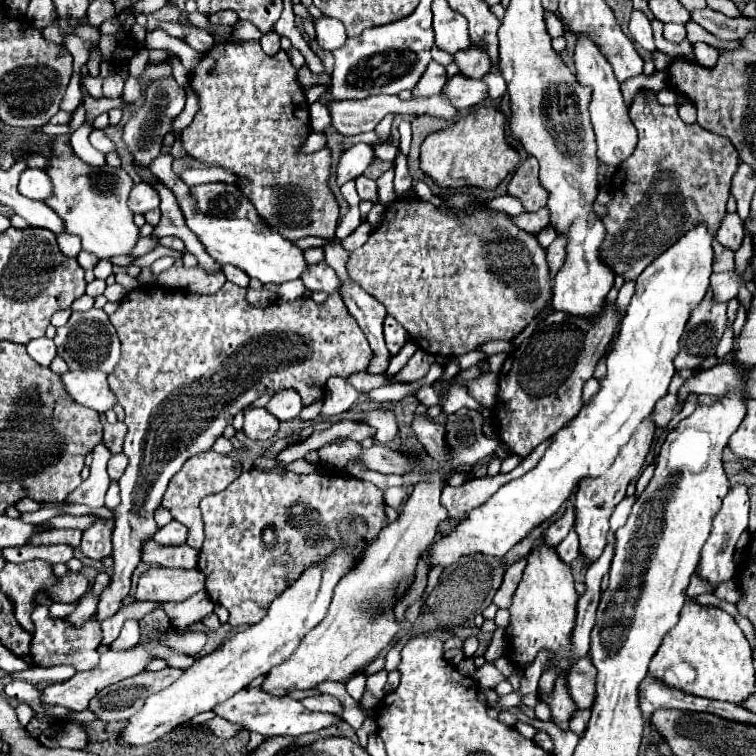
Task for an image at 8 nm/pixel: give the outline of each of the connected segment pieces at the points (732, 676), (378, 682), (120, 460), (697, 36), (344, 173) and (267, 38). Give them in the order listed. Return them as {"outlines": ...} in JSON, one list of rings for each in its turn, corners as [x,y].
{"outlines":[[[[687,599],[679,623],[663,637],[661,647],[649,663],[649,673],[667,687],[705,699],[741,703],[755,693],[753,651],[739,625],[723,609],[701,605],[693,599]]],[[[387,669],[383,671],[377,671],[373,675],[367,677],[367,691],[377,699],[381,701],[385,697],[385,681],[387,681]]],[[[121,452],[116,455],[112,455],[112,458],[107,463],[107,473],[112,481],[117,481],[119,477],[124,473],[128,465],[128,458]]],[[[694,21],[687,22],[686,29],[687,29],[687,39],[692,44],[697,41],[701,41],[715,47],[718,50],[738,49],[741,45],[741,41],[738,39],[726,41],[717,38],[716,36],[707,32],[705,29],[703,29],[700,25],[698,25]]],[[[355,143],[351,145],[341,161],[339,161],[339,167],[337,167],[337,181],[339,185],[343,185],[345,181],[353,179],[353,177],[359,177],[371,163],[373,159],[373,149],[369,143]]],[[[269,31],[261,37],[261,47],[267,47],[267,53],[277,53],[279,47],[279,35],[275,31]]]]}

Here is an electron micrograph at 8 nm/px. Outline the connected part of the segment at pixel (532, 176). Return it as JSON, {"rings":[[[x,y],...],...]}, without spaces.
{"rings":[[[527,157],[517,167],[507,185],[507,193],[519,197],[523,201],[525,211],[539,211],[541,207],[547,205],[549,193],[539,183],[539,163],[535,157]]]}

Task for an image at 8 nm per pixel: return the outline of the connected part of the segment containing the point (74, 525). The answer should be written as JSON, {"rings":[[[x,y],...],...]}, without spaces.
{"rings":[[[57,515],[57,517],[51,517],[49,521],[45,521],[43,525],[49,529],[81,529],[85,531],[87,527],[93,525],[97,515],[83,515],[83,517],[73,517],[73,515]]]}

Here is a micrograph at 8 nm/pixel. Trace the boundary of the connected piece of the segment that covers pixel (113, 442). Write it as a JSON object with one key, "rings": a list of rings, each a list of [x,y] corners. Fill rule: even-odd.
{"rings":[[[99,413],[100,421],[103,424],[103,443],[111,453],[119,453],[123,449],[123,441],[127,435],[127,425],[123,421],[109,423],[105,413]]]}

